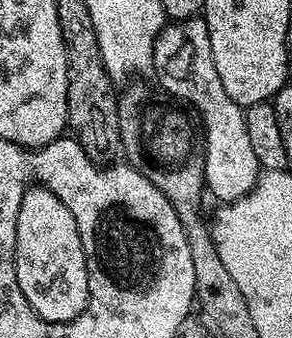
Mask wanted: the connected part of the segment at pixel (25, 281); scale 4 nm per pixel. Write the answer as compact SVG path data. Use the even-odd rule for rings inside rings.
M33 184L22 196L22 208L18 208L16 225L16 275L22 296L34 308L34 312L47 322L69 322L88 307L88 269L86 252L82 248L82 236L78 236L78 224L70 216L70 208L54 196L43 184Z

